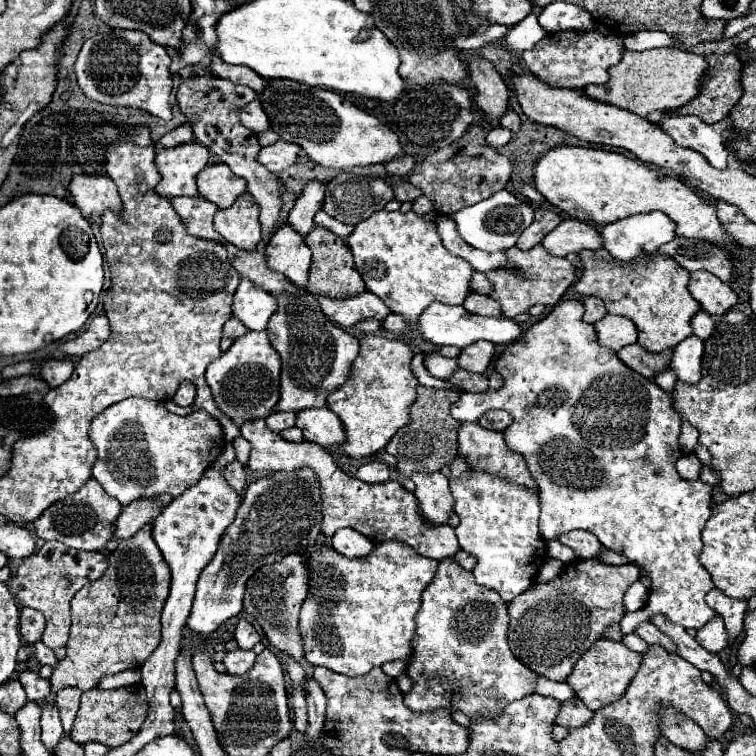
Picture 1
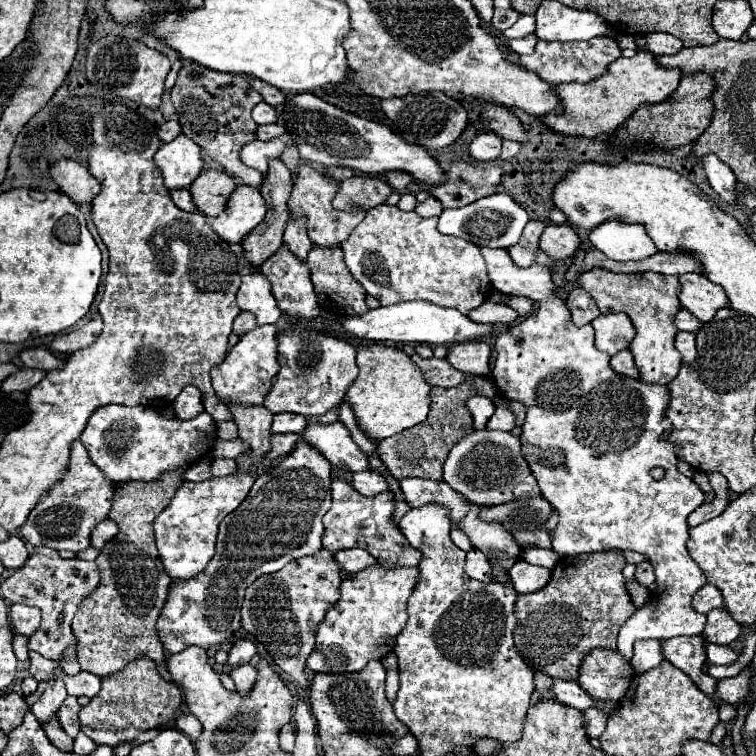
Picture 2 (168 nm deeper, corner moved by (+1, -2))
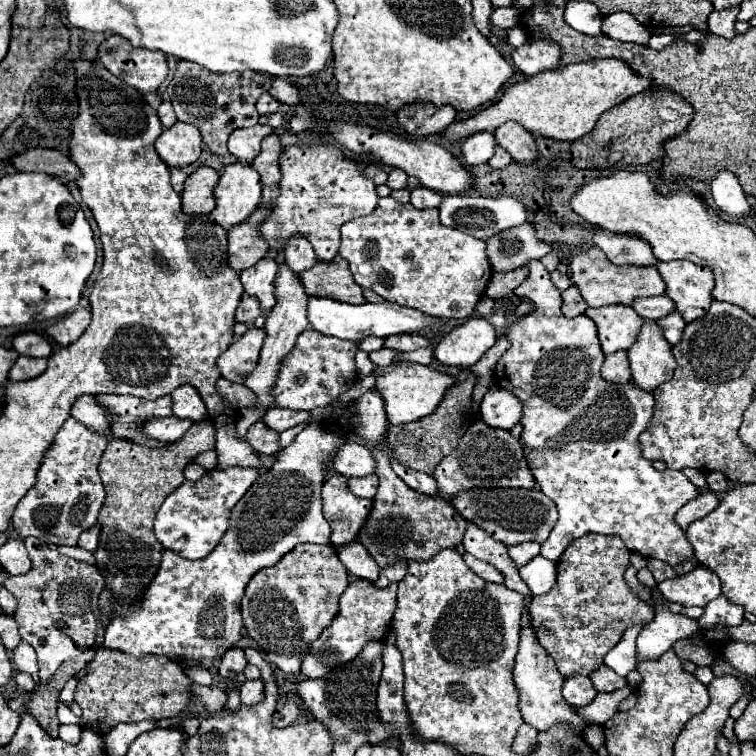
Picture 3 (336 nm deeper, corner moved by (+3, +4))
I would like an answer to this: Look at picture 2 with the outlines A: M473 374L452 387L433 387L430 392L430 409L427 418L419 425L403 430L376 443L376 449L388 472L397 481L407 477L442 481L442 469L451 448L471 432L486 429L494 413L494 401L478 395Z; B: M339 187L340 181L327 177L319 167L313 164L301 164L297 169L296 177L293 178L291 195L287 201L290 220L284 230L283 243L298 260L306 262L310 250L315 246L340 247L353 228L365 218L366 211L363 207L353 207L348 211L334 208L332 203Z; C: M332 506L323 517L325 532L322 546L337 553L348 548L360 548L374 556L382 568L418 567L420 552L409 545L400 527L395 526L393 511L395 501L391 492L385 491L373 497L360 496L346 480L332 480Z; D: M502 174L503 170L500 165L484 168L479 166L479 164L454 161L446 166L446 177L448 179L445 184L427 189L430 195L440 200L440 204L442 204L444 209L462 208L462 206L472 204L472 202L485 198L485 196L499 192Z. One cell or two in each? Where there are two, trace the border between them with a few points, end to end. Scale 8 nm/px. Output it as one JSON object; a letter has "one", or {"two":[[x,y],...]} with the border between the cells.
{"A":{"two":[[477,395],[473,395],[465,403],[473,420],[473,425],[476,428]]},"B":{"two":[[290,219],[302,218],[304,220],[306,234],[314,246]]},"C":"one","D":"one"}

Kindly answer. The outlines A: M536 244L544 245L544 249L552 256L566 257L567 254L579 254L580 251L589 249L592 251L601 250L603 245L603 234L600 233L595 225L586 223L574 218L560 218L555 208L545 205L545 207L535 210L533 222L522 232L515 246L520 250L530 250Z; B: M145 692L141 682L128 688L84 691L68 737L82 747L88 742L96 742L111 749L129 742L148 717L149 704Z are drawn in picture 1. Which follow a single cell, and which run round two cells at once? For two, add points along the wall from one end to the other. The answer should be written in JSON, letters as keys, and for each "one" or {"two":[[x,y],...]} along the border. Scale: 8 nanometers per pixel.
{"A":{"two":[[562,220],[540,241],[541,243]]},"B":"one"}

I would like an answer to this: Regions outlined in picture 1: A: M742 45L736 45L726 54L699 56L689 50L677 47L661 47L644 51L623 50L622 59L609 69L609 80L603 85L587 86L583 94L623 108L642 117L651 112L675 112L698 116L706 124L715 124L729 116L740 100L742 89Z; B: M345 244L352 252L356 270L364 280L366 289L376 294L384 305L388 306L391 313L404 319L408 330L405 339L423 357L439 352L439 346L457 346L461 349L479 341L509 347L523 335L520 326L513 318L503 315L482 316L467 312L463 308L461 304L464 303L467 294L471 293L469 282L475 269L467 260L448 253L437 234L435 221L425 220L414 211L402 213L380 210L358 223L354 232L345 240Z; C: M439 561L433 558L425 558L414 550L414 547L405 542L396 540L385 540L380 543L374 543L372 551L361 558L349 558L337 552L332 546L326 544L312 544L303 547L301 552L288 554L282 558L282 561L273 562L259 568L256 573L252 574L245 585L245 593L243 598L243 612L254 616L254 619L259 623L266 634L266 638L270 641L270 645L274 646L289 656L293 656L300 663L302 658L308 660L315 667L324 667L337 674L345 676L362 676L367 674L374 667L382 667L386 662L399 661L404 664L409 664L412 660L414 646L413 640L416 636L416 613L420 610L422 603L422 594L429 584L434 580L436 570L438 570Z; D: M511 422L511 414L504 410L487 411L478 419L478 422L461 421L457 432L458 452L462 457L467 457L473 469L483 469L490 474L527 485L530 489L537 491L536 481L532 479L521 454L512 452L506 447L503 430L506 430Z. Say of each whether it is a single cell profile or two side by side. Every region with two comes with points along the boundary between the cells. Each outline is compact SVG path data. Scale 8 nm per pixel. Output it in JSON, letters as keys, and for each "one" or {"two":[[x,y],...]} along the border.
{"A":{"two":[[705,57],[708,66],[701,79],[700,91],[690,101],[674,111]]},"B":{"two":[[460,305],[434,301],[419,316],[416,328],[438,347]]},"C":{"two":[[301,551],[308,577],[307,596],[301,603],[298,613],[303,657]]},"D":{"two":[[477,422],[483,427],[502,432]]}}

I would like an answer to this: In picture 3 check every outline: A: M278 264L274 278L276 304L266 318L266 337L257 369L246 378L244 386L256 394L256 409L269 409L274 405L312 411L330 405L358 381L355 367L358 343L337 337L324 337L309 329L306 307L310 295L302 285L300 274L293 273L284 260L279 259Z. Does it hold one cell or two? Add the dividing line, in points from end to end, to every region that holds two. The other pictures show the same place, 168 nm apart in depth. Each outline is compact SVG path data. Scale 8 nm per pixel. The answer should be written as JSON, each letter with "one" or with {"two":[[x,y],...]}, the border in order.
{"A":{"two":[[309,329],[304,330],[296,338],[292,348],[280,360],[270,389],[274,404]]}}

